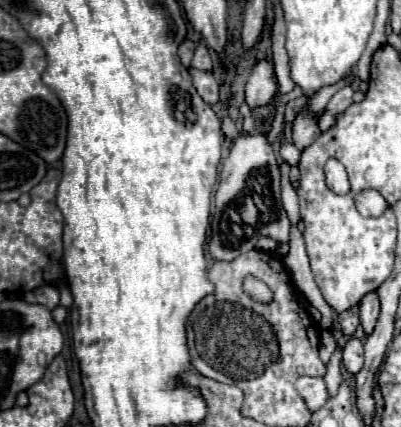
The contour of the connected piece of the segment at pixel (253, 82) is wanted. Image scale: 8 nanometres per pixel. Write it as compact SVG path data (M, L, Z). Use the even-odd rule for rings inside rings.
M267 60L257 62L245 86L245 102L249 104L251 110L265 106L273 98L275 90L277 90L277 80L273 72L273 64Z

